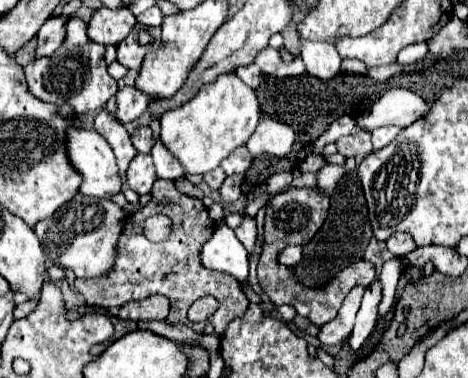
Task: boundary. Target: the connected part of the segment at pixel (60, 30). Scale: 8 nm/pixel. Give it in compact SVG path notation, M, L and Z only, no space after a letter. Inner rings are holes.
M51 15L43 27L37 33L37 57L45 57L45 55L53 55L63 39L65 39L65 25L67 25L67 17L65 15Z

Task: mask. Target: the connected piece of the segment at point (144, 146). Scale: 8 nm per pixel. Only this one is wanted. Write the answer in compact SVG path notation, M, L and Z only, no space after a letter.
M139 127L133 135L131 135L131 143L139 153L149 153L153 147L153 135L149 127Z

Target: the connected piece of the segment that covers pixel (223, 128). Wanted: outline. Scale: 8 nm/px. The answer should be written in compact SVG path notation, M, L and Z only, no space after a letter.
M225 73L219 75L215 83L201 87L201 91L181 107L161 115L161 139L183 163L187 175L203 175L215 169L231 151L247 143L259 123L259 113L255 91L235 73Z

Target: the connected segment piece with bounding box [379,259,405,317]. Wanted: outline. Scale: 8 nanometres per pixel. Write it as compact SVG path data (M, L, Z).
M391 259L383 265L383 271L379 275L379 281L383 285L383 301L379 305L379 315L385 317L395 301L395 289L397 289L397 281L399 281L399 275L403 273L403 263L401 259Z

